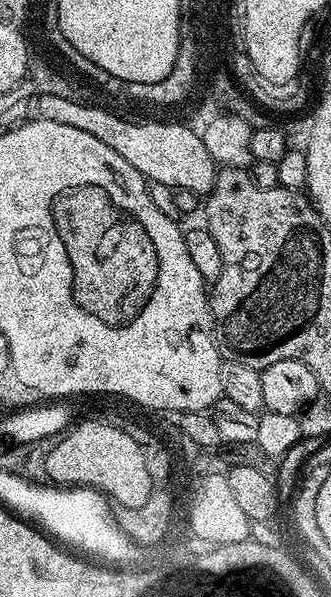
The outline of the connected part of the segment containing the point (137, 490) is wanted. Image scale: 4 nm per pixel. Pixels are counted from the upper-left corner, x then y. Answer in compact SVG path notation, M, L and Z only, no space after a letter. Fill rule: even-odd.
M88 419L81 425L73 424L56 443L47 450L45 459L50 482L60 487L96 489L128 507L141 507L150 498L153 489L140 446L118 427Z

